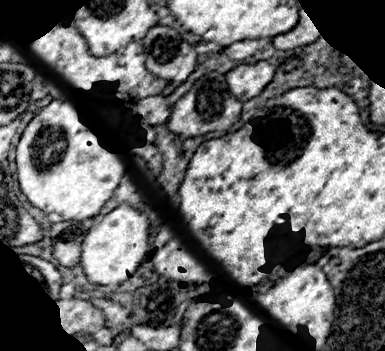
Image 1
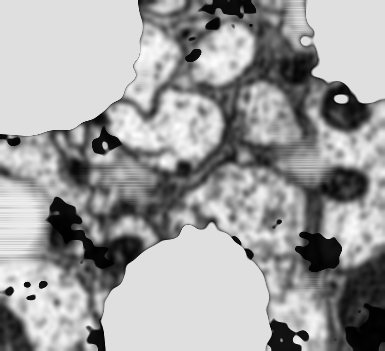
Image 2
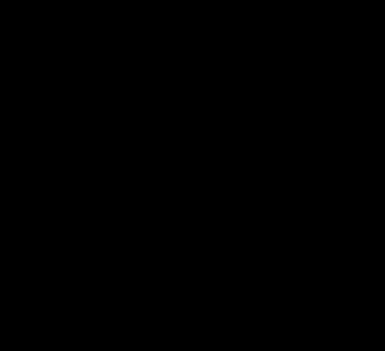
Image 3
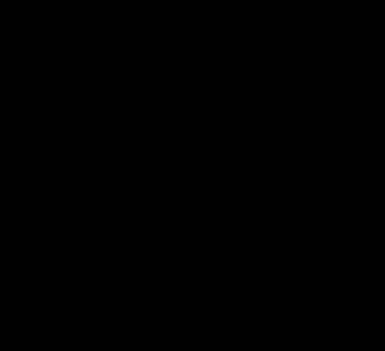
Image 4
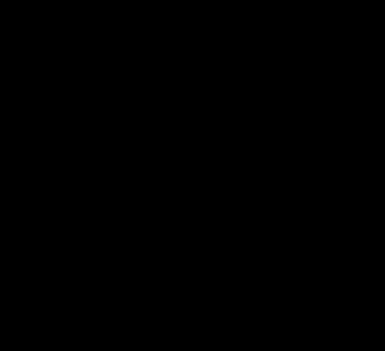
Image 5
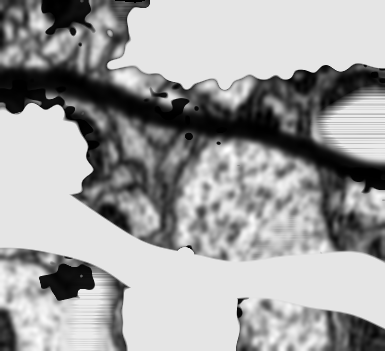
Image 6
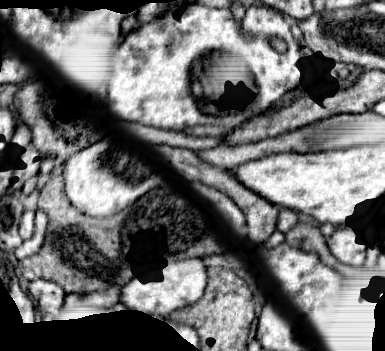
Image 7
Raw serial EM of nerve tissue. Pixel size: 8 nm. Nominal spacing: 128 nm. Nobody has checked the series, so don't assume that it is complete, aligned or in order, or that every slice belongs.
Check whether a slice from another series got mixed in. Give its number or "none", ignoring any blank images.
7

